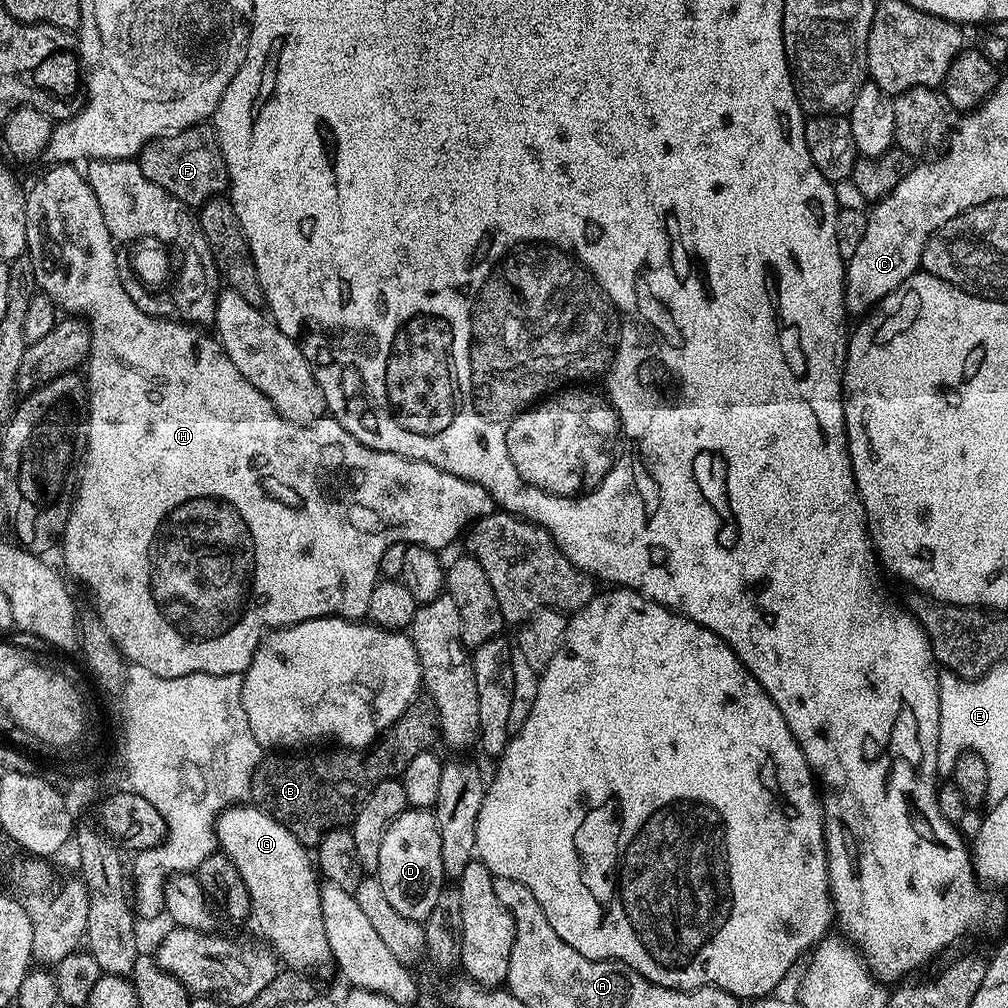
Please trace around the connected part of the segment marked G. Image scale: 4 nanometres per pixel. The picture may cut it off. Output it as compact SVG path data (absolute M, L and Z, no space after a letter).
M255 806L225 808L216 817L214 827L219 851L234 862L250 894L251 923L256 923L257 930L265 936L263 939L270 945L273 953L282 960L284 956L283 963L287 967L309 974L315 974L319 968L324 968L327 964L331 965L333 959L330 942L326 938L326 926L322 926L318 872L309 849L300 843L300 839L289 828L282 826L282 822L278 822L268 812Z

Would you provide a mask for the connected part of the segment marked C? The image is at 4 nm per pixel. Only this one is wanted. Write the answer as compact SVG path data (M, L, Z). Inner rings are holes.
M920 163L904 176L892 193L873 207L876 209L868 212L866 234L862 234L858 250L854 250L854 254L846 261L844 306L853 317L863 317L882 298L886 298L886 294L898 290L906 278L913 276L921 267L928 239L959 213L958 206L944 206L944 198L936 200L936 172L930 172L927 163Z

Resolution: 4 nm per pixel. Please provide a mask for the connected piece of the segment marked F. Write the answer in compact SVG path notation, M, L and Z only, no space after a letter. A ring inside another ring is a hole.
M198 122L193 127L196 130L196 136L192 136L188 144L185 143L181 132L167 136L162 138L164 148L156 148L156 152L160 152L156 160L138 160L138 163L144 177L158 185L173 200L184 206L187 204L203 206L208 200L223 197L227 193L228 171L226 162L222 158L215 127L208 122ZM204 132L208 132L208 139L204 138Z

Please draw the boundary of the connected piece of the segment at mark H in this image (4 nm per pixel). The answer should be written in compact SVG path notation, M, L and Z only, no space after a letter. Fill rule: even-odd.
M58 164L47 169L45 176L40 176L32 184L32 189L27 189L24 205L26 206L26 238L28 246L26 255L34 262L34 274L36 275L36 286L41 293L44 293L52 300L57 309L63 310L65 313L71 314L76 318L83 318L90 322L92 329L92 341L90 342L90 350L88 351L88 359L86 361L86 383L88 386L88 449L84 452L84 462L80 469L80 482L76 490L76 499L72 501L72 509L68 515L68 521L64 527L64 535L62 537L62 548L64 544L64 568L63 571L69 577L73 576L76 580L81 580L88 587L88 592L92 595L92 600L96 603L94 609L95 615L99 617L102 626L106 628L107 634L113 639L113 642L120 649L121 655L128 664L137 664L143 666L145 670L150 670L150 674L161 676L162 678L182 678L190 674L243 674L256 653L256 647L259 646L261 640L270 632L276 631L278 628L289 628L291 624L301 624L307 620L314 618L322 618L323 616L343 616L346 620L353 622L359 621L361 618L367 617L368 607L370 606L370 594L374 580L264 580L264 576L256 576L256 580L248 580L248 548L252 548L252 544L256 544L256 564L268 564L268 560L272 560L272 564L276 564L276 556L280 556L280 552L292 552L292 548L288 548L288 544L304 544L304 540L276 540L276 536L308 536L308 532L312 532L312 528L320 528L320 516L315 516L314 510L320 508L320 504L316 504L316 492L312 492L312 476L316 476L316 480L324 480L324 476L332 476L332 496L336 496L336 500L332 500L332 512L340 512L340 516L345 516L344 504L348 504L348 496L352 496L352 504L384 504L384 508L396 508L396 512L404 512L404 516L408 516L408 528L412 528L412 516L416 516L416 536L420 536L420 541L424 540L421 545L423 548L431 548L437 550L446 546L447 543L461 539L462 533L469 526L476 523L481 516L488 516L494 510L494 501L492 496L485 488L458 478L454 474L450 474L446 470L442 470L438 466L430 466L421 460L407 460L404 456L398 454L390 454L382 450L373 450L370 446L366 446L362 442L358 442L358 438L354 438L350 433L341 429L340 425L335 423L331 415L325 414L320 417L315 424L290 424L286 418L282 418L282 414L278 414L278 410L274 410L272 403L266 398L266 394L262 394L262 390L258 390L254 386L250 386L250 382L246 382L246 378L242 378L238 366L234 366L234 362L230 362L230 358L224 352L224 348L220 345L219 339L215 335L209 334L207 331L201 330L199 327L193 326L187 322L181 322L176 318L167 320L159 320L150 314L142 314L142 310L138 310L138 306L134 306L130 294L126 294L126 290L122 290L122 282L118 278L118 270L116 269L116 257L118 255L117 245L112 238L112 229L106 226L106 218L102 218L102 210L98 206L98 198L94 198L94 190L88 184L87 175L83 171L80 172L79 167L72 164ZM344 480L352 480L352 484L348 484L348 488L352 488L352 492L336 492L336 488L344 488ZM294 491L300 495L298 498L292 499L292 508L296 508L296 512L292 512L292 508L284 508L280 504L276 504L276 500L266 498L268 492L281 492L282 494L290 494Z

